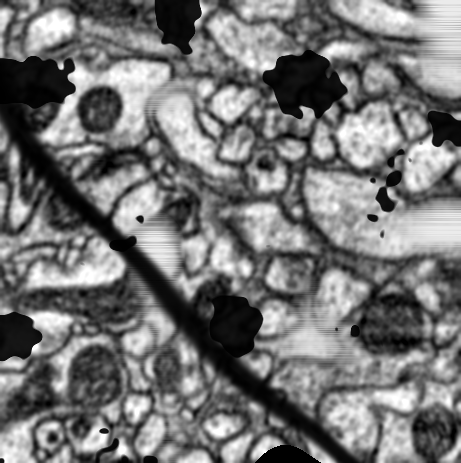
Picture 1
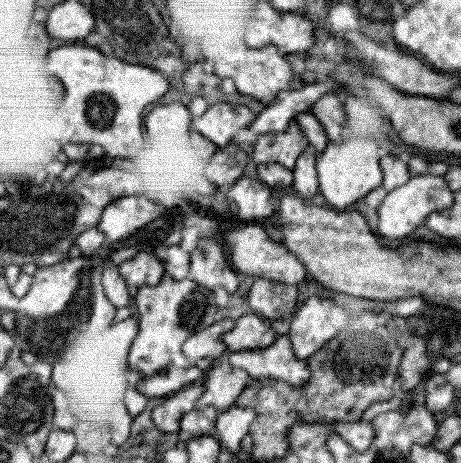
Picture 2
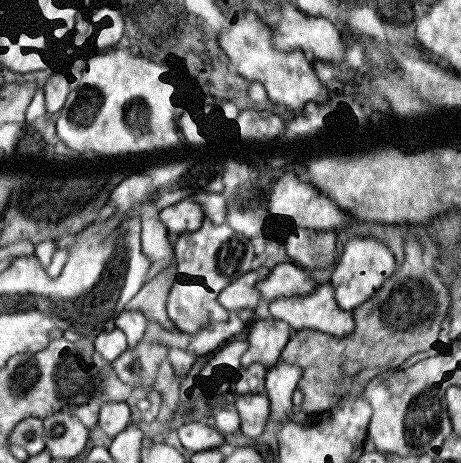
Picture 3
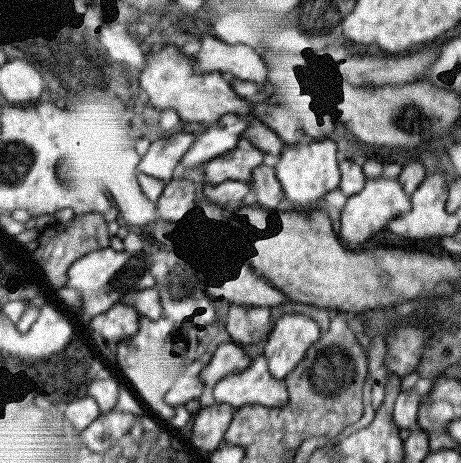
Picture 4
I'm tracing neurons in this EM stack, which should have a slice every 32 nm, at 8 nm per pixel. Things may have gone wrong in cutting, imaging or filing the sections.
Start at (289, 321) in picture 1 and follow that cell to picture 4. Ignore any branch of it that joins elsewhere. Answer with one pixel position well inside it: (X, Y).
(228, 359)

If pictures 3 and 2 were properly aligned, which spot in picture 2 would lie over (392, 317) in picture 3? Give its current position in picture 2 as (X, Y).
(344, 365)

